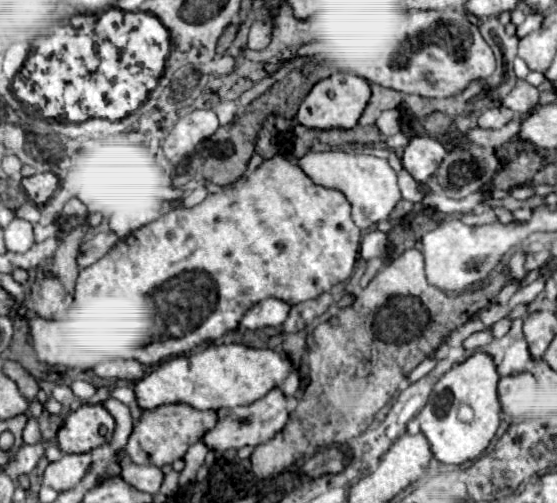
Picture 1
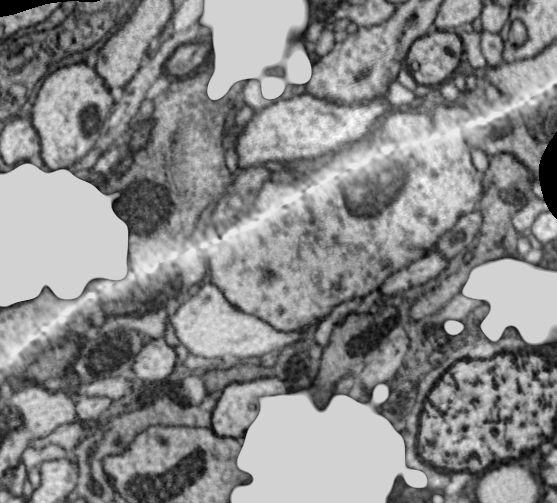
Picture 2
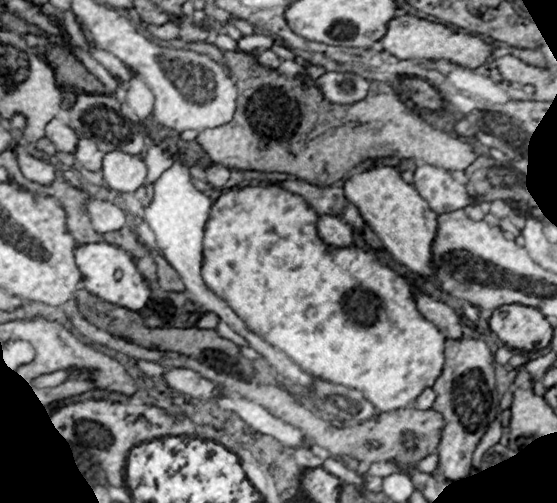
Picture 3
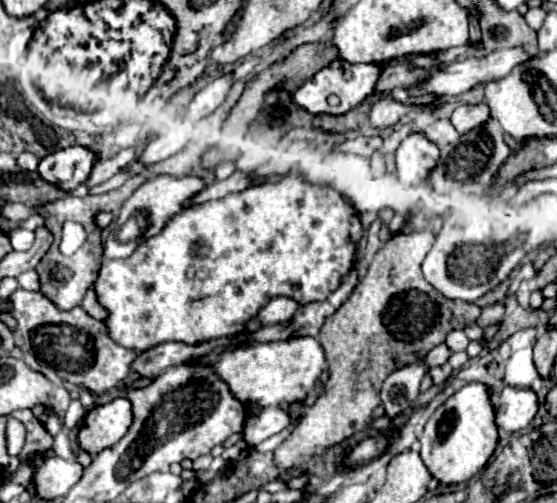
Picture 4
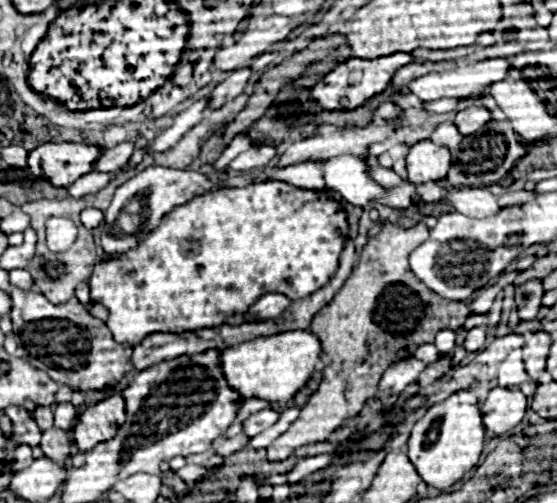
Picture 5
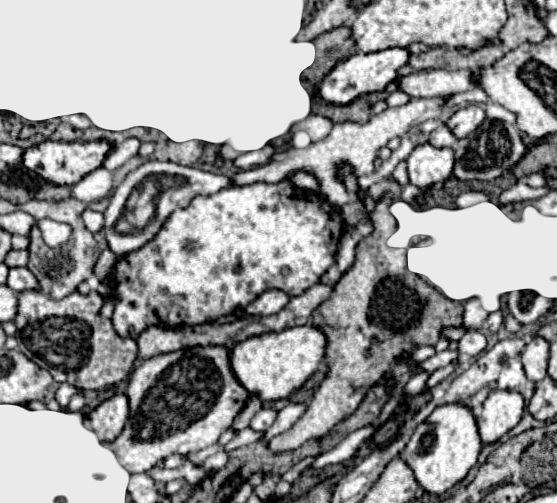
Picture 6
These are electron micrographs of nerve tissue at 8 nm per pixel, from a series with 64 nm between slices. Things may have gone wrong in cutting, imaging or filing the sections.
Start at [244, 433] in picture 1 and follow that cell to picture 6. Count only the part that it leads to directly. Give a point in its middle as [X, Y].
[263, 421]

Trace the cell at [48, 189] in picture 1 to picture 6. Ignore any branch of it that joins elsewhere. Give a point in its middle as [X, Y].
[65, 164]

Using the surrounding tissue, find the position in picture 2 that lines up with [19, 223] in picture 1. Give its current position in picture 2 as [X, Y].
[547, 242]

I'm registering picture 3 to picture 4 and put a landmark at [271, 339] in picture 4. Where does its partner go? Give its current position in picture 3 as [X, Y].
[361, 224]

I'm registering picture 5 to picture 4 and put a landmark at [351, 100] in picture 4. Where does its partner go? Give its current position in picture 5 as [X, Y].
[360, 102]

